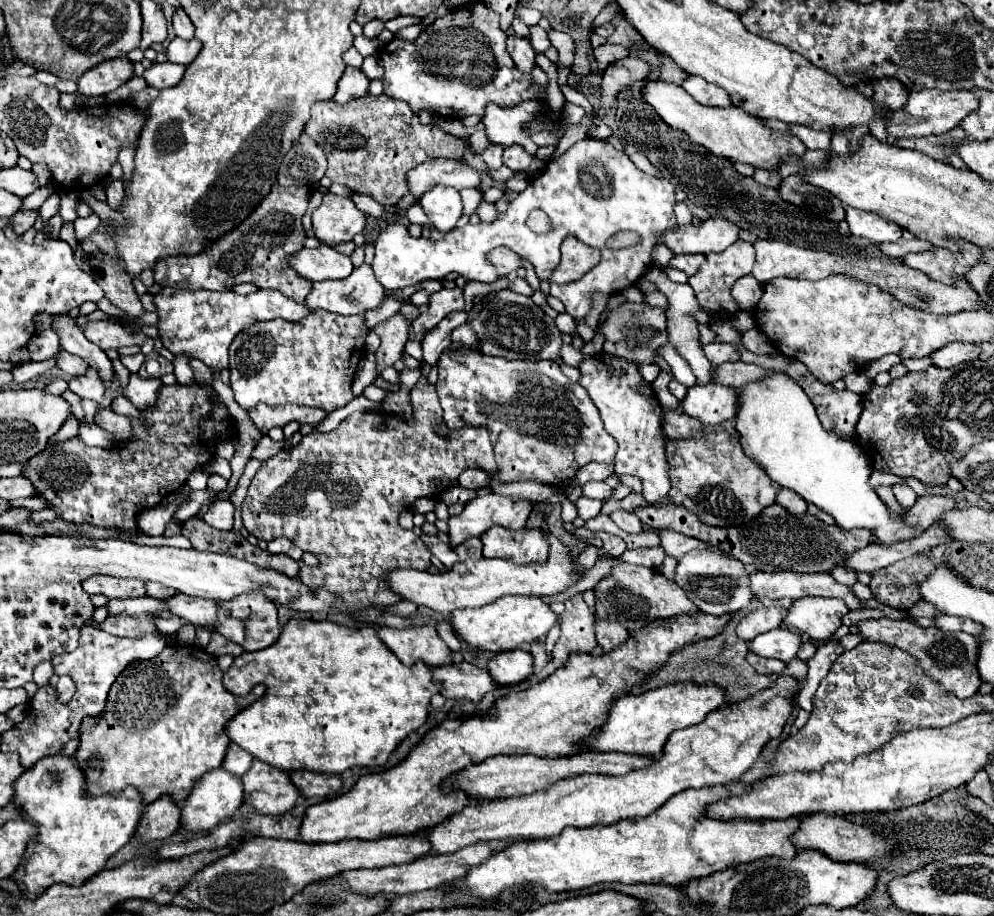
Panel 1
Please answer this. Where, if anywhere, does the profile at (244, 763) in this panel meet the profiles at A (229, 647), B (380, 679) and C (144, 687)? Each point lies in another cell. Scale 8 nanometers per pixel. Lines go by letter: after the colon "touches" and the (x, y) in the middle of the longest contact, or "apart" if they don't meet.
A: apart
B: touches (243, 748)
C: touches (225, 754)

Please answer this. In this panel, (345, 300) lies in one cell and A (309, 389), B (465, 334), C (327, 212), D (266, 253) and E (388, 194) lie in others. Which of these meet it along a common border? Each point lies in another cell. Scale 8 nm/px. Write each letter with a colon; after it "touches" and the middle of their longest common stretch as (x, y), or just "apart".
A: touches (337, 313)
B: apart
C: apart
D: touches (309, 291)
E: apart

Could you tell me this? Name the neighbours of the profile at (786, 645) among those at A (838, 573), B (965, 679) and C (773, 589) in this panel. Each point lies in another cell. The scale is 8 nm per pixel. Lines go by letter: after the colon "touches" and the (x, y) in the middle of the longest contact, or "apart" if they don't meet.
A: apart
B: apart
C: apart

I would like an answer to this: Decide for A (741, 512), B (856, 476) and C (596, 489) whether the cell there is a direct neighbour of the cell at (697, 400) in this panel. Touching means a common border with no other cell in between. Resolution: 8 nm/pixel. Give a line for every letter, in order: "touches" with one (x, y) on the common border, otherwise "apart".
A: touches (720, 423)
B: touches (738, 404)
C: apart

